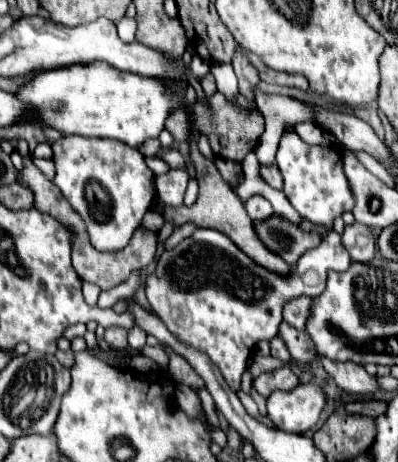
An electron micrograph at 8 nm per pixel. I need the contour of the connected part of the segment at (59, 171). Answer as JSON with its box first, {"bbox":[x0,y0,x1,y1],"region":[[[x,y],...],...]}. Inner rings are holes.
{"bbox":[52,136,156,252],"region":[[[64,136],[52,144],[56,178],[54,184],[60,188],[70,206],[80,214],[86,224],[90,244],[102,252],[114,252],[126,248],[134,230],[140,226],[144,214],[150,210],[156,198],[154,172],[146,166],[144,156],[130,146],[106,138],[82,138],[82,136]]]}

